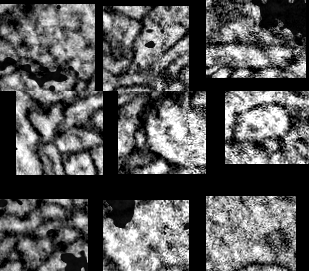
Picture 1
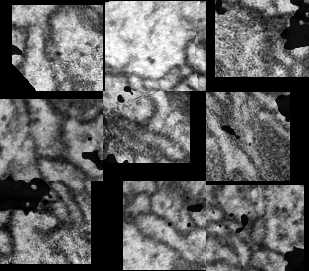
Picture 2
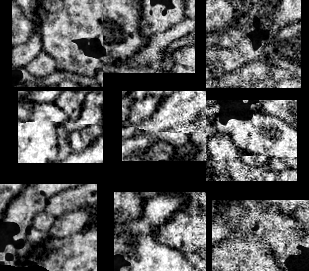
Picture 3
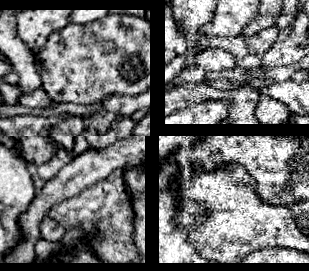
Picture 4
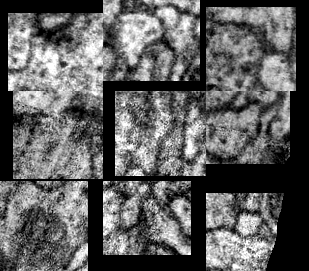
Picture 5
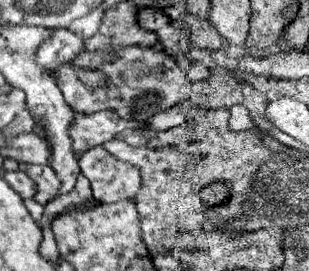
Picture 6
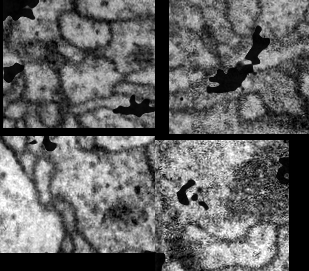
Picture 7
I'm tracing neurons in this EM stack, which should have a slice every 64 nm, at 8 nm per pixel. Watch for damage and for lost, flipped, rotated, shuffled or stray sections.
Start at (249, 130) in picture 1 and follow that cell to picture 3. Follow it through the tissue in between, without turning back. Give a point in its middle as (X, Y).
(222, 152)

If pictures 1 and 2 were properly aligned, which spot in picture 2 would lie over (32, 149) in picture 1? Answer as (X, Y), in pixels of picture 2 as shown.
(165, 60)

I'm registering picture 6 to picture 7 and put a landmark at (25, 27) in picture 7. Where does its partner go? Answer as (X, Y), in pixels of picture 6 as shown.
(29, 64)

